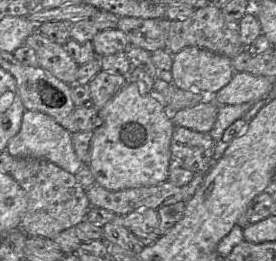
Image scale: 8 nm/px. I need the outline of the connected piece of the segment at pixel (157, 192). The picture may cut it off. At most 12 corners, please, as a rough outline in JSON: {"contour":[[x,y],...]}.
{"contour":[[94,183],[85,189],[91,206],[125,216],[158,209],[180,188],[154,186],[111,191]]}

